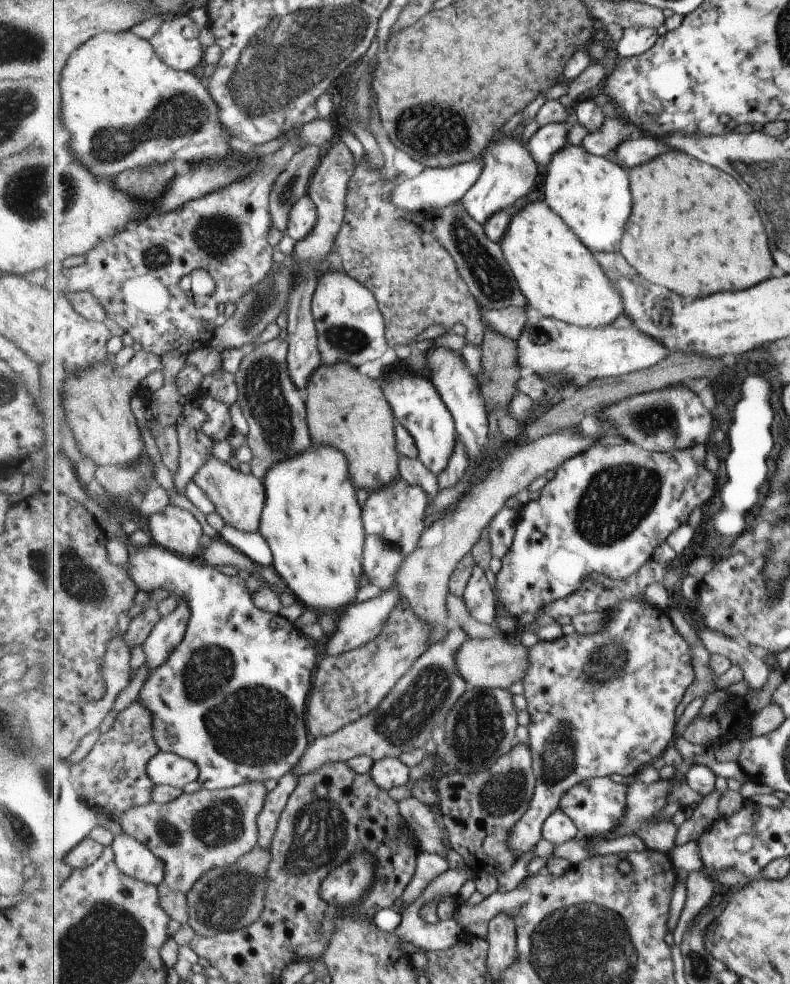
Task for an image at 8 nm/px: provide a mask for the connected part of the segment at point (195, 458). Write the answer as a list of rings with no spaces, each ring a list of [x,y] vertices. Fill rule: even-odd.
[[[203,390],[186,396],[181,418],[176,425],[180,438],[180,467],[173,475],[176,492],[183,494],[189,481],[194,481],[196,472],[210,459],[213,452],[213,439],[204,431],[206,412],[202,408]]]

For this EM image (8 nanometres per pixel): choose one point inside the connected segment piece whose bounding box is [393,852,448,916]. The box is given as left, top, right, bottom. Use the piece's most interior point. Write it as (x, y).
(429, 865)

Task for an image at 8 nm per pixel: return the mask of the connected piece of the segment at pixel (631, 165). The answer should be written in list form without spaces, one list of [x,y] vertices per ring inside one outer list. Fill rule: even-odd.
[[[639,137],[623,141],[614,155],[619,166],[632,170],[639,164],[645,164],[645,162],[653,160],[655,156],[665,154],[669,150],[671,150],[669,145],[663,144],[653,137]]]

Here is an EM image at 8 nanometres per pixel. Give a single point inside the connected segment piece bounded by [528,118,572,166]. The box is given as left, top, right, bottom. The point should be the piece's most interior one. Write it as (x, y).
(549, 139)

